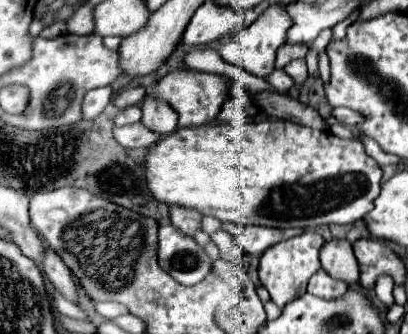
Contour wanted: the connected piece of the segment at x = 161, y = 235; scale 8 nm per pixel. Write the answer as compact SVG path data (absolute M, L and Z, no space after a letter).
M174 226L158 228L158 262L180 284L196 284L210 272L212 260L206 252Z

